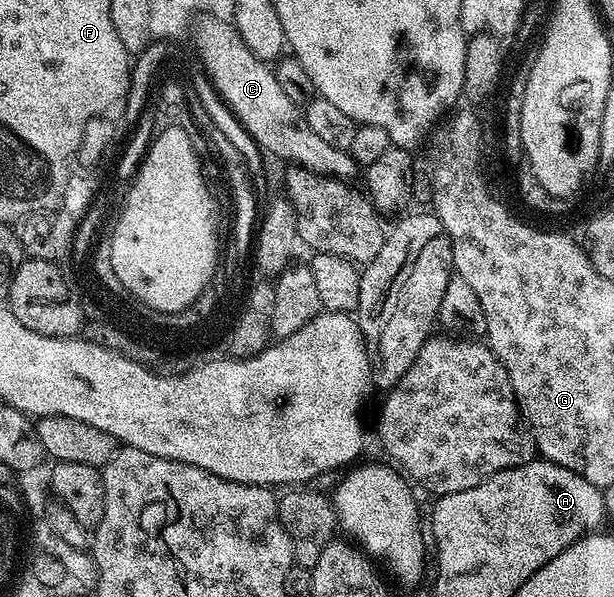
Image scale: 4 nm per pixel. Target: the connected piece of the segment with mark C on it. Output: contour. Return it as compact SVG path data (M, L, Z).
M238 36L225 43L218 53L206 59L205 69L211 75L217 92L233 108L241 124L255 138L263 142L275 153L284 154L293 164L303 166L314 174L324 174L326 178L351 180L357 171L357 163L350 153L341 148L333 148L326 140L321 140L313 128L309 128L307 115L289 96L285 96L281 84L277 84L274 69L262 62Z

